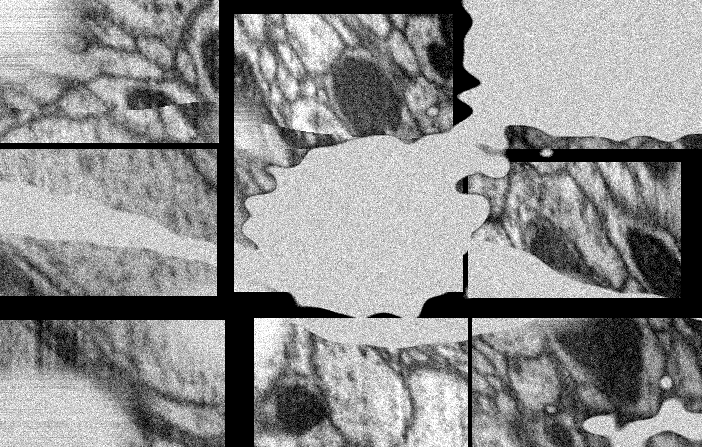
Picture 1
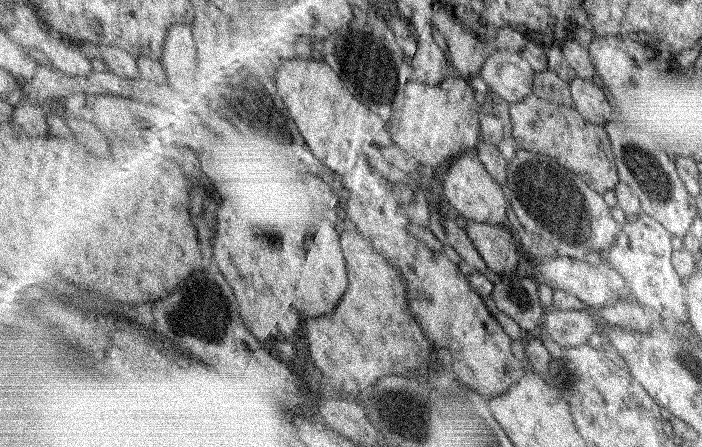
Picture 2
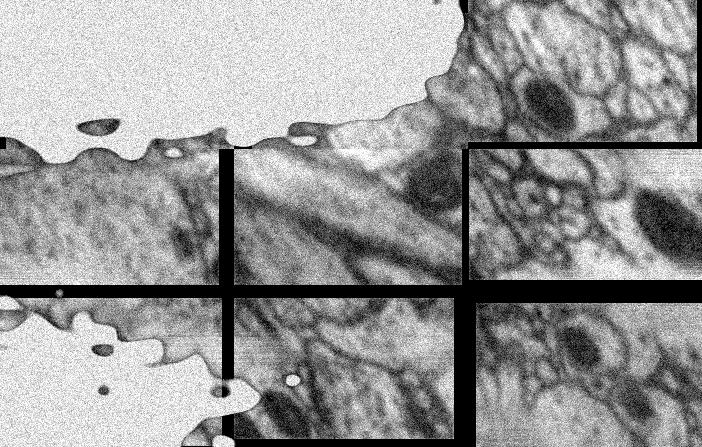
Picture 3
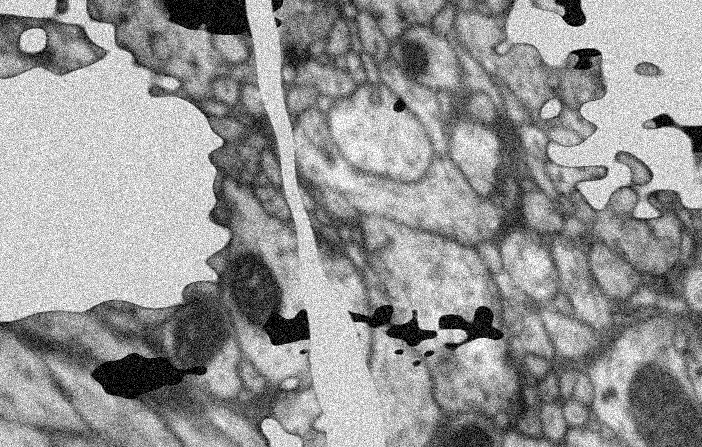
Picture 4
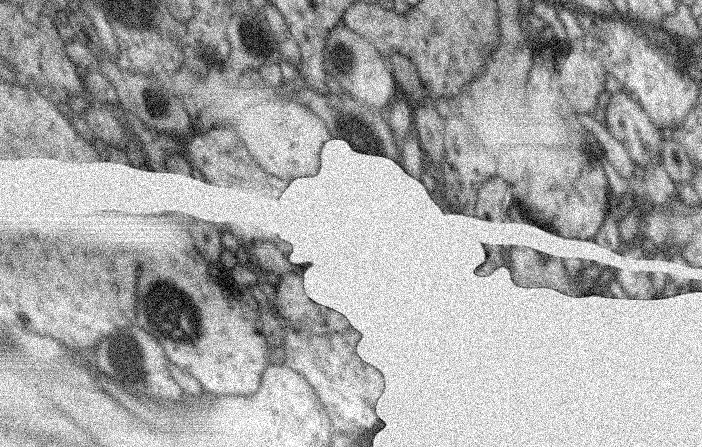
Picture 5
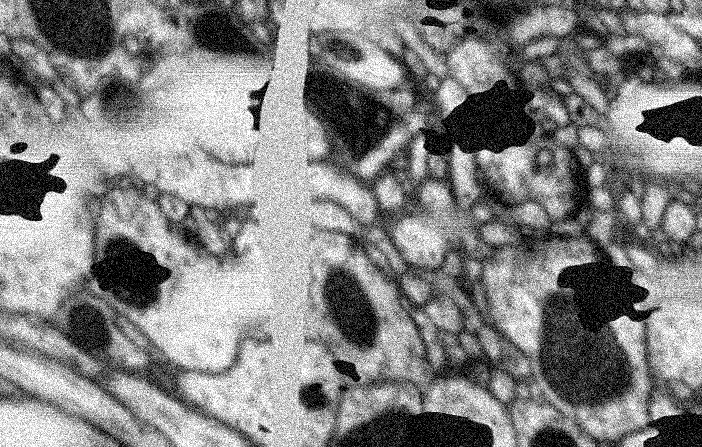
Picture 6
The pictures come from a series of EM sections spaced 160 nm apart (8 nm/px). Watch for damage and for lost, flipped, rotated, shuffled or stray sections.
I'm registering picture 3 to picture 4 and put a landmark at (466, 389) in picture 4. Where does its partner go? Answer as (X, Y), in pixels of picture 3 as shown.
(449, 88)

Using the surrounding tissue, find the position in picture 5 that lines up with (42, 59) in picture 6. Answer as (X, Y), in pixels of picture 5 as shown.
(84, 22)

